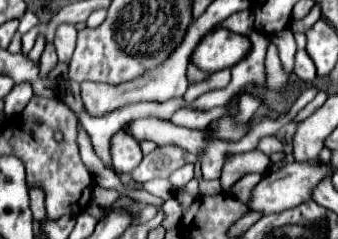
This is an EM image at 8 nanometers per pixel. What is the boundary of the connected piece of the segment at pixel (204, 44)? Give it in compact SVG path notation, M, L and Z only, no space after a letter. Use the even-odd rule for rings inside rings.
M215 27L209 31L191 53L191 63L207 75L233 67L249 53L249 39L229 29Z

